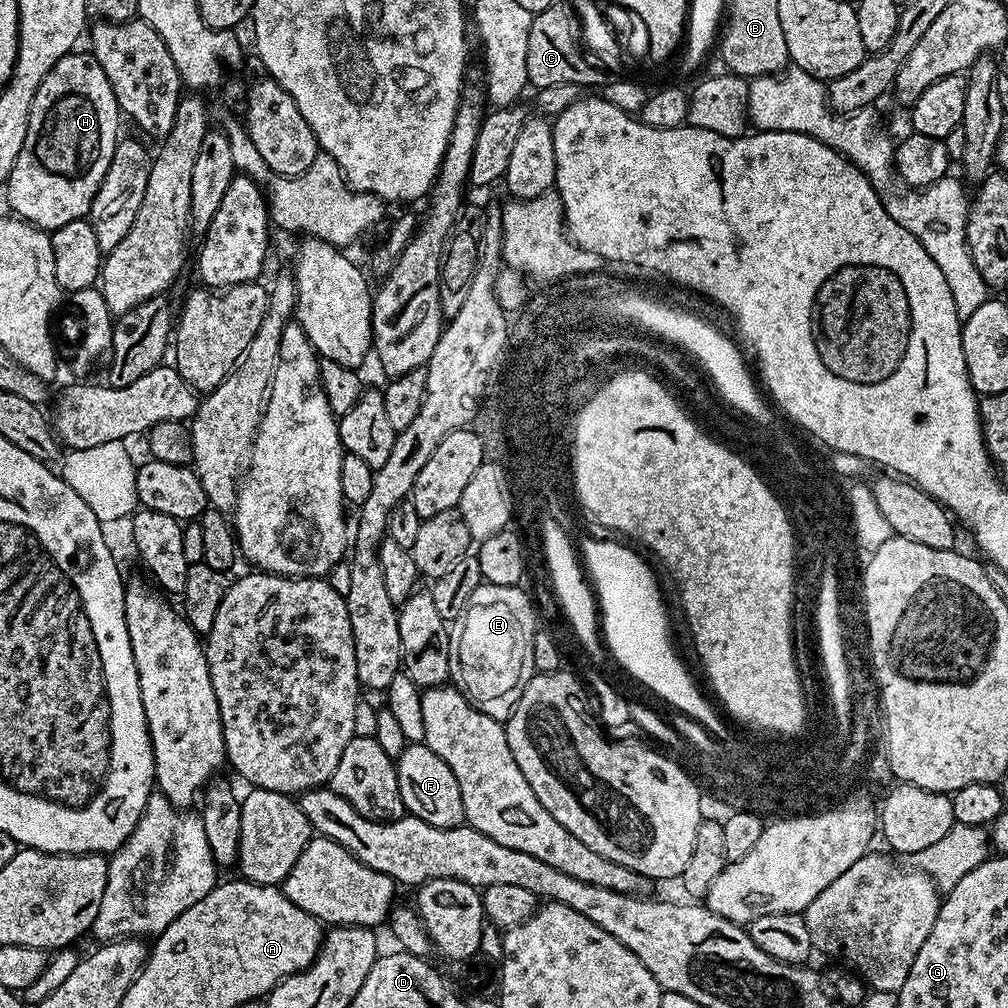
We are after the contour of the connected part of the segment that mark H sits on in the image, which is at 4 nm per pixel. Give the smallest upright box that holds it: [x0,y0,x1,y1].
[6,50,122,230]

